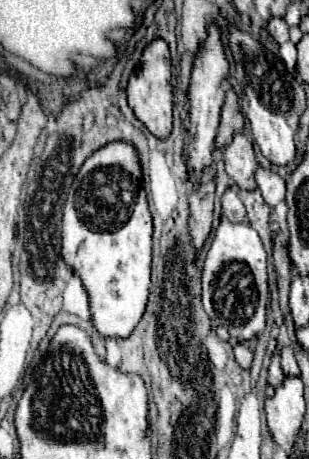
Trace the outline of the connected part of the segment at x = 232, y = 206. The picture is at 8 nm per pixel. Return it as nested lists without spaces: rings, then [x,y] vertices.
[[[226,190],[222,196],[222,212],[230,222],[244,222],[246,220],[246,208],[238,194],[234,190]]]

